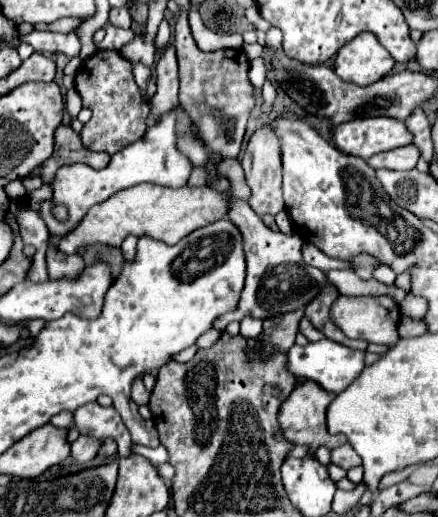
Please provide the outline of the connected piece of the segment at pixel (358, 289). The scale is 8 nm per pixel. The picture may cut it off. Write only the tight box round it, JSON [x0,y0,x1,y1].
[326,269,408,303]

